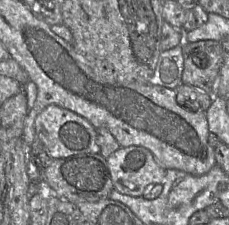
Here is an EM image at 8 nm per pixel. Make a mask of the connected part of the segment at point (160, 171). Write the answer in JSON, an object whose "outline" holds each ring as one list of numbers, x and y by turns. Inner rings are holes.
{"outline":[[141,146,121,147,107,157,114,188,122,194,143,196,150,185,162,184,165,170,150,150]]}

